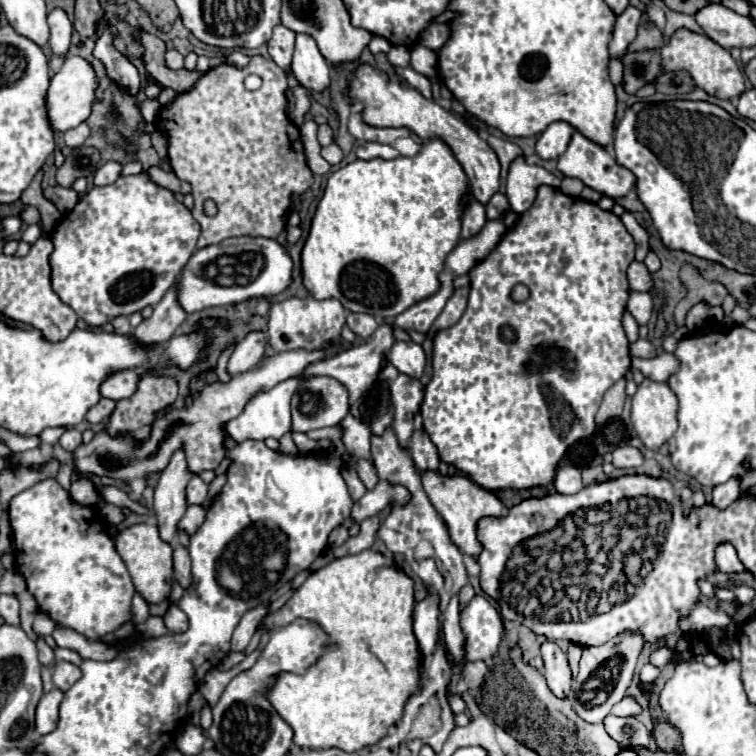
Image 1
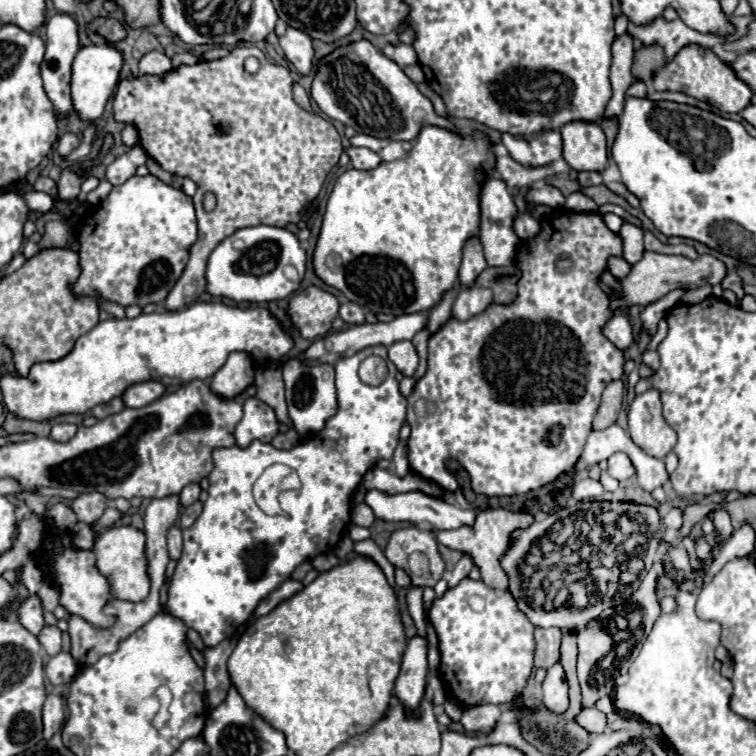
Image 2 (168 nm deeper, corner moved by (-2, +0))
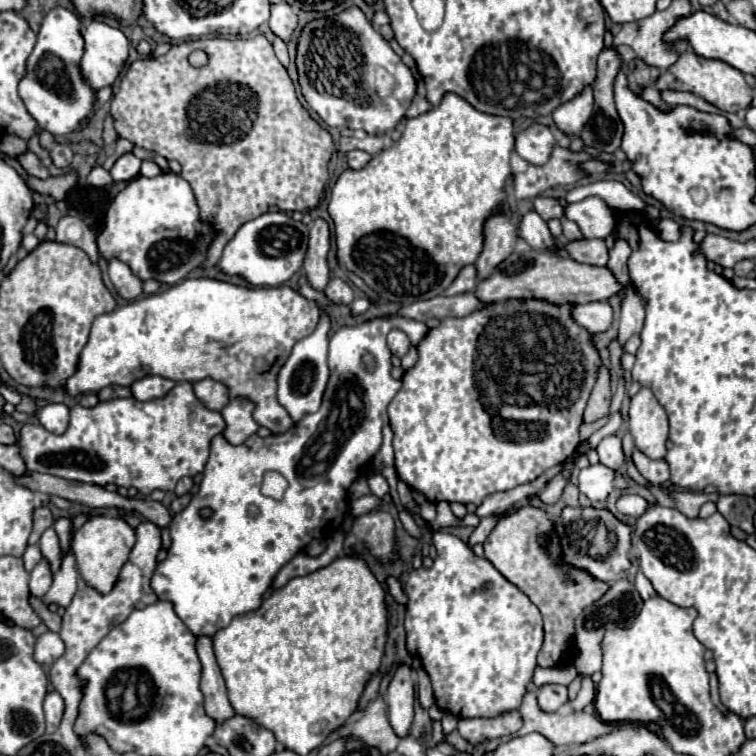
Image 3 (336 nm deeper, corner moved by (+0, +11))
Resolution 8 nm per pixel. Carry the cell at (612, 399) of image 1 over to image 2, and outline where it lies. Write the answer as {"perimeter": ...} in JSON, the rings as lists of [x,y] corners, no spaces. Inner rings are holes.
{"perimeter":[[[620,379],[612,381],[602,393],[602,403],[594,417],[594,429],[604,429],[616,423],[618,413],[622,409],[622,399],[624,399],[624,383]]]}

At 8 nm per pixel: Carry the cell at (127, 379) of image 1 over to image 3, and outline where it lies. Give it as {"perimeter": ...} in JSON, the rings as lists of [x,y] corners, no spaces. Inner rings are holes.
{"perimeter":[[[144,376],[132,384],[132,394],[136,400],[154,400],[166,396],[174,386],[174,380],[166,380],[162,376]]]}

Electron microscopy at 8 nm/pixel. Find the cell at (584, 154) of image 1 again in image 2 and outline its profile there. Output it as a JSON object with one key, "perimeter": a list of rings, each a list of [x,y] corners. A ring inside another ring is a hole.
{"perimeter":[[[572,121],[566,123],[560,133],[564,139],[564,161],[574,171],[602,173],[608,169],[606,135],[600,125]]]}

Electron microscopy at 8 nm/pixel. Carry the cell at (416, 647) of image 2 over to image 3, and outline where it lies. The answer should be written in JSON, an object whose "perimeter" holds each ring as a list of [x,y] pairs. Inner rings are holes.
{"perimeter":[[[400,666],[388,686],[386,704],[388,704],[388,722],[396,736],[404,738],[410,732],[414,720],[414,680],[410,666]]]}

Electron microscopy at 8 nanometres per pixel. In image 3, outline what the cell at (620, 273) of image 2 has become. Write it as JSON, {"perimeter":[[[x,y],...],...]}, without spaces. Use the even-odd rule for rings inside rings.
{"perimeter":[[[568,240],[564,244],[568,256],[580,264],[590,266],[606,266],[608,248],[602,240]]]}

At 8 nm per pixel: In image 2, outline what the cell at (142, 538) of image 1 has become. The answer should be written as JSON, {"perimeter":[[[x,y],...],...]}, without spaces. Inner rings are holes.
{"perimeter":[[[126,525],[106,529],[94,543],[96,559],[100,571],[108,575],[112,583],[112,597],[126,601],[144,601],[150,593],[150,575],[148,575],[148,555],[146,555],[146,535],[144,531]]]}

